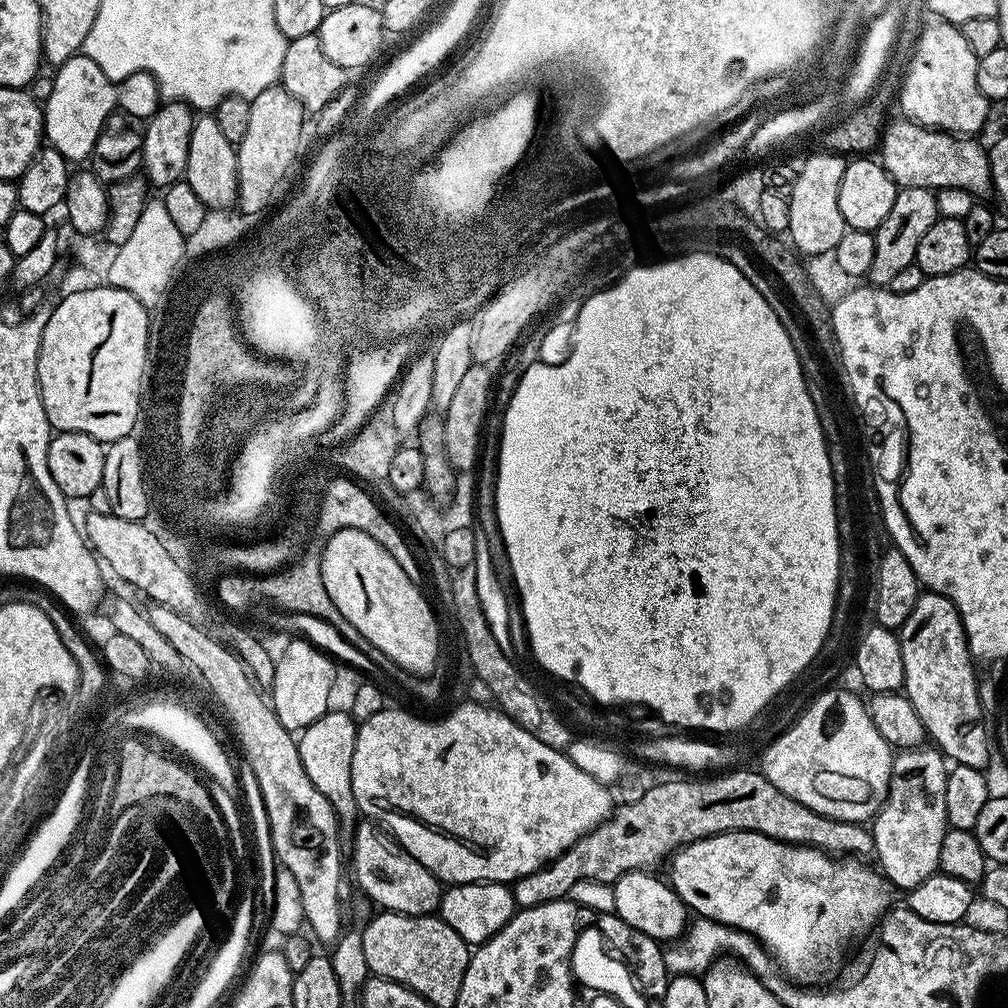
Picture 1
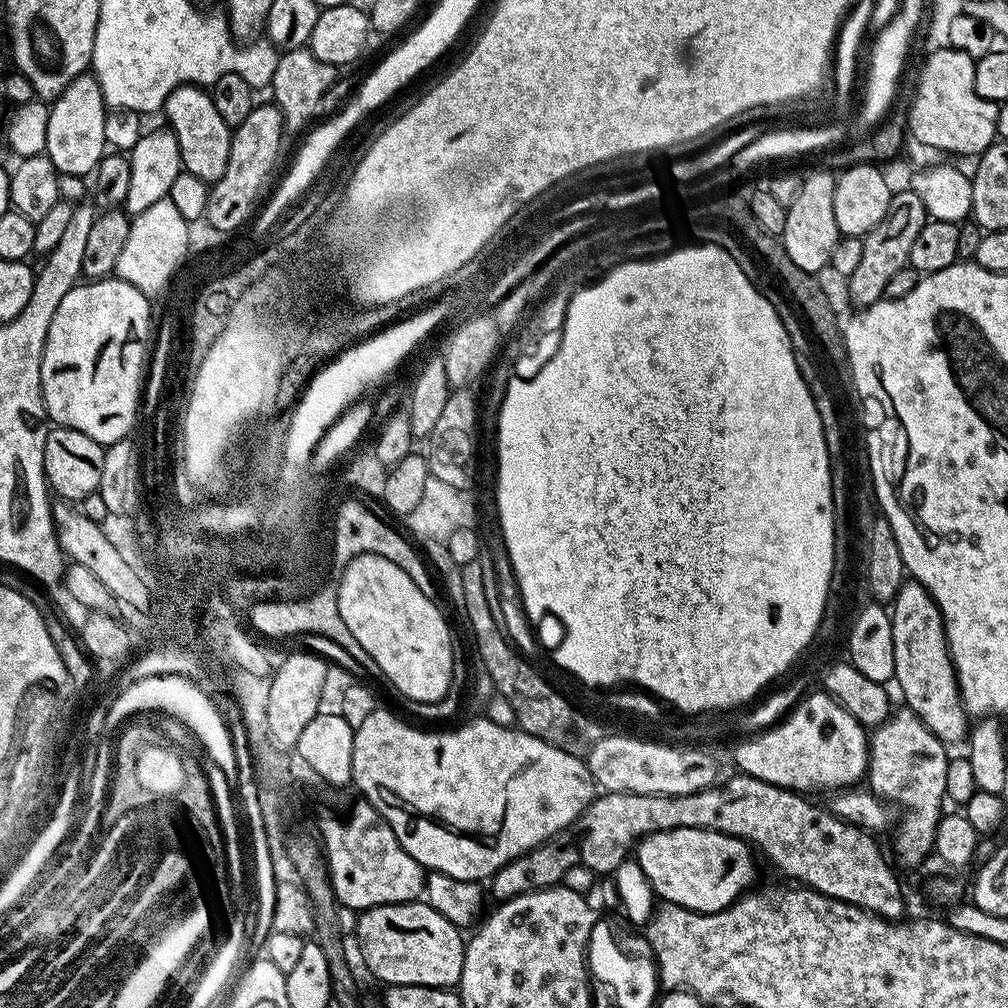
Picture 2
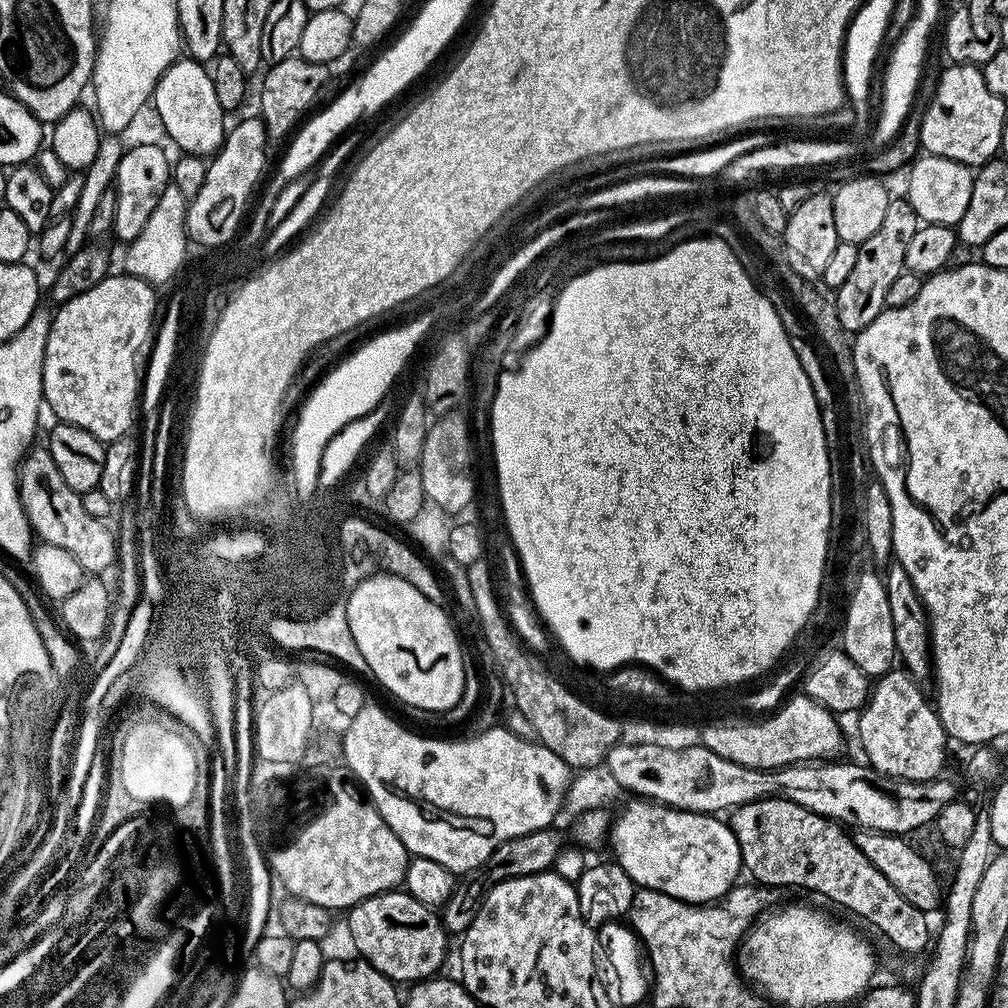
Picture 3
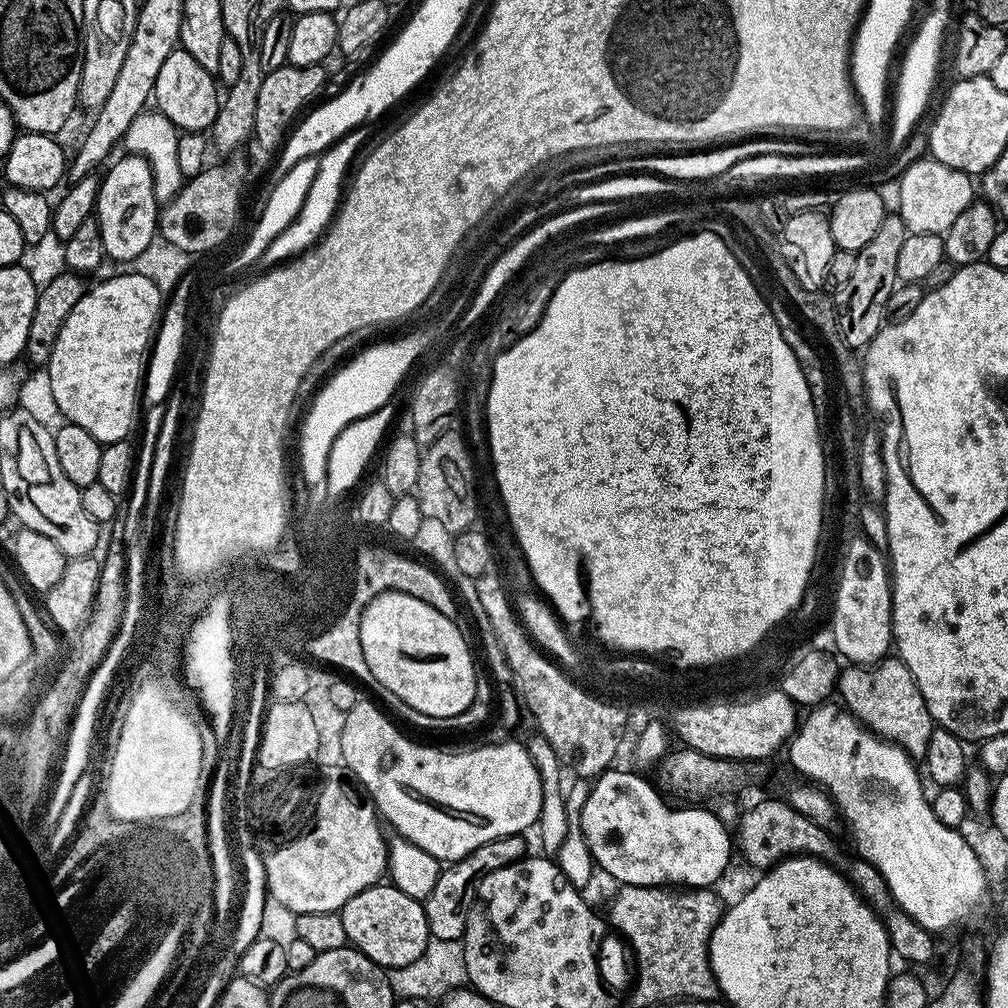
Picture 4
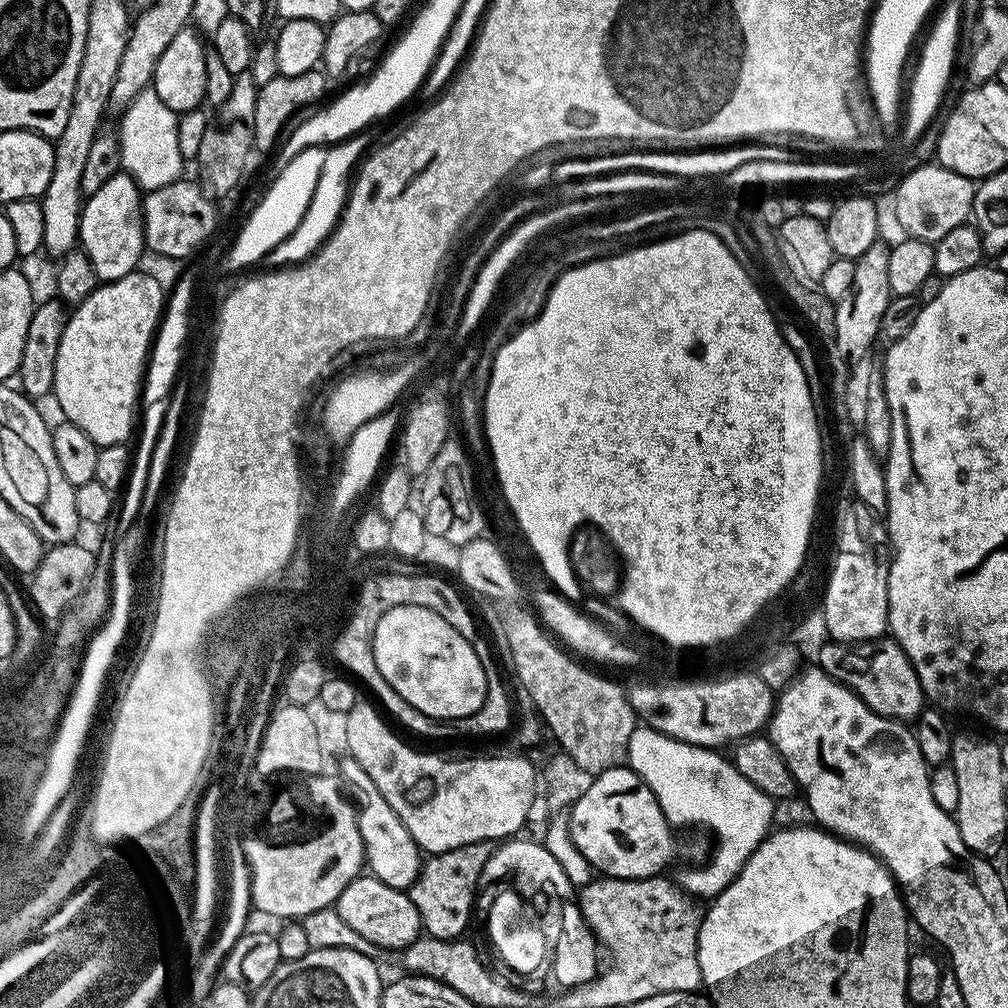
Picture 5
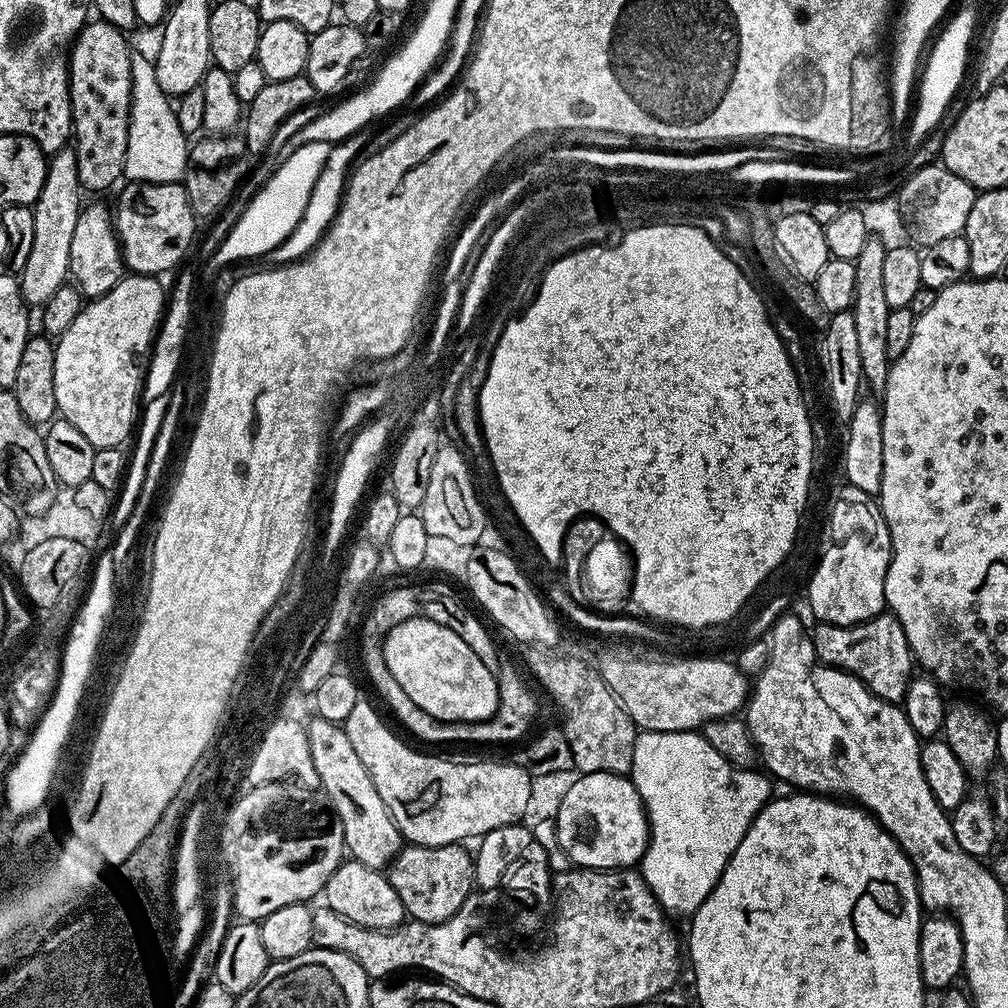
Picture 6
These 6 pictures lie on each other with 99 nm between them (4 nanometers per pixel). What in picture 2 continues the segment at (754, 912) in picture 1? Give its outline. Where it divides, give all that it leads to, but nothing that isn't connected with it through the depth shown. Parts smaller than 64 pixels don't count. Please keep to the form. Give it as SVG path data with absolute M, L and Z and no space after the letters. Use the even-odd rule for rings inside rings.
M671 828L665 832L655 832L644 837L634 849L634 859L642 868L655 895L661 901L695 912L720 912L745 895L753 887L752 879L756 876L756 864L752 856L753 849L745 841L709 828Z

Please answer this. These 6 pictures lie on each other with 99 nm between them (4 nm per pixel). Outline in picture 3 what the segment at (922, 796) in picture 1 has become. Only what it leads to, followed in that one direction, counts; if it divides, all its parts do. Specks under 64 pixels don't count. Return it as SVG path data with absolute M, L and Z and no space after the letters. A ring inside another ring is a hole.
M889 670L871 685L868 702L859 713L860 721L856 732L860 735L860 744L864 747L863 759L882 776L902 780L934 780L941 775L944 768L944 751L950 745L950 738L944 732L935 707L920 693L915 679L903 670Z

